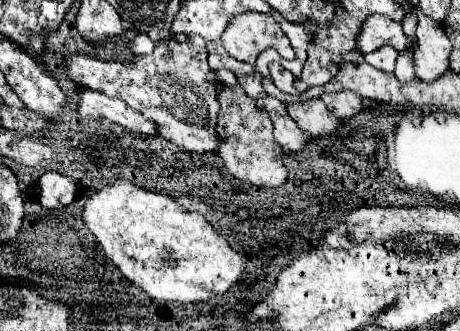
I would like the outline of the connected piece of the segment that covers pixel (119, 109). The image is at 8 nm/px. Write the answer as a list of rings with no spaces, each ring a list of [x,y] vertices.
[[[78,88],[76,94],[78,94],[76,112],[82,118],[106,118],[108,122],[120,124],[138,134],[158,134],[158,128],[154,122],[146,120],[142,114],[128,108],[118,98],[104,96],[90,88]]]

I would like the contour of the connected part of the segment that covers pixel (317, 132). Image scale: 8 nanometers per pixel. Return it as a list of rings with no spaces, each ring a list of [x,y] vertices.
[[[318,98],[288,104],[288,114],[298,124],[298,128],[312,138],[314,136],[330,136],[340,124],[340,120],[334,118],[334,114],[330,114],[326,110],[324,102]]]

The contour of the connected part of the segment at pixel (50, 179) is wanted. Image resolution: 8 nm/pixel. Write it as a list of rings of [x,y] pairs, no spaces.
[[[50,170],[40,176],[38,202],[44,208],[52,208],[52,210],[64,208],[76,198],[76,194],[78,194],[78,184],[64,174]]]

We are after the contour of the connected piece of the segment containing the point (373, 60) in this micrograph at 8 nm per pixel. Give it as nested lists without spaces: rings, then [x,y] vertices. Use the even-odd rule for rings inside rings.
[[[382,46],[382,50],[374,50],[374,52],[366,54],[364,58],[374,68],[380,68],[384,72],[394,72],[396,58],[398,58],[398,50],[394,50],[392,46]]]

